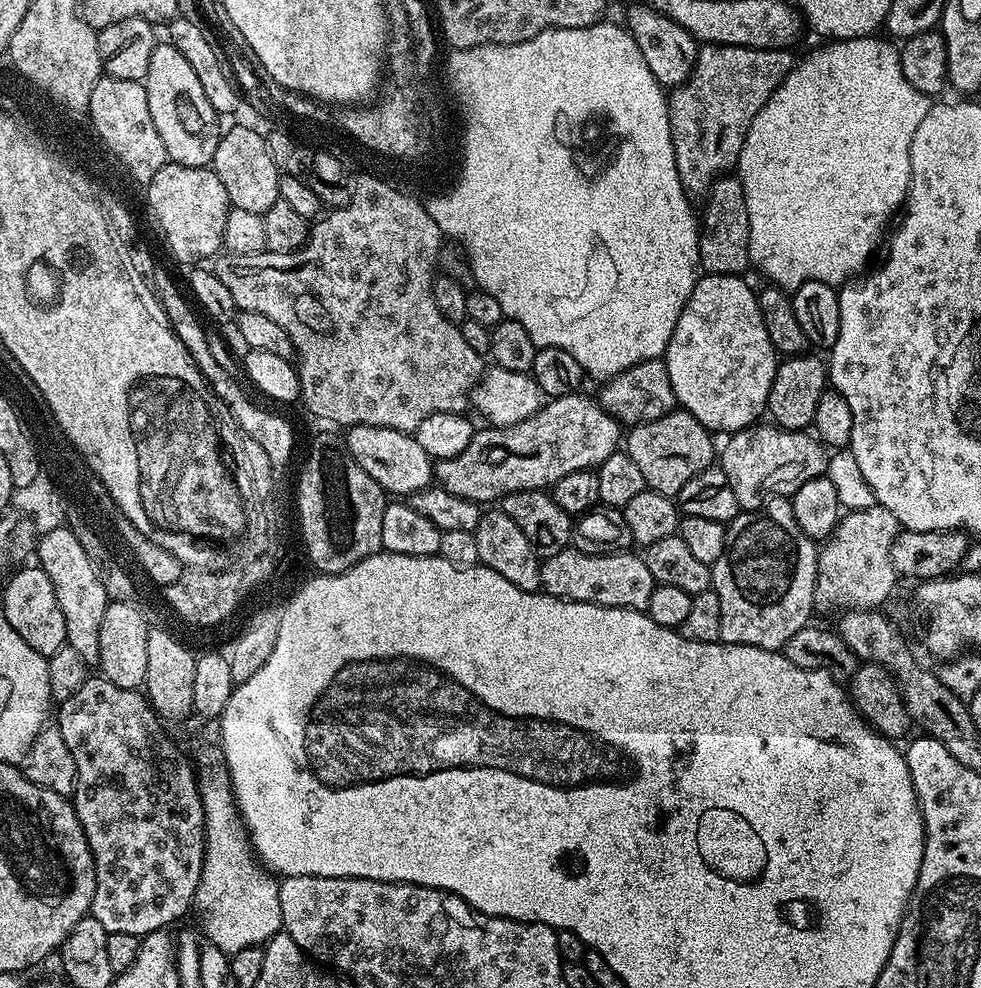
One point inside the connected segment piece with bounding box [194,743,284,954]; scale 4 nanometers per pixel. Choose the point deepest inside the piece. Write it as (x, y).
(239, 904)

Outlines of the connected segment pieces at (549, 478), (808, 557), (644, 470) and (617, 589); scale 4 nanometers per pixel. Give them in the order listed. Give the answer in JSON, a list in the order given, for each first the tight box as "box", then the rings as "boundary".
[{"box":[434,392,622,506],"boundary":[[[571,392],[568,396],[549,399],[539,412],[526,421],[505,428],[484,426],[484,429],[473,431],[470,446],[454,458],[437,460],[434,464],[434,480],[439,487],[458,494],[458,498],[470,498],[481,506],[488,506],[491,500],[503,501],[511,492],[522,490],[551,489],[566,474],[587,472],[599,468],[610,454],[614,454],[622,444],[622,425],[599,402],[599,399],[584,396],[580,392]]]},{"box":[711,496,818,652],"boundary":[[[773,496],[765,500],[760,508],[741,511],[727,525],[727,530],[726,546],[722,558],[718,558],[718,562],[711,565],[711,591],[718,594],[718,606],[722,606],[722,634],[720,635],[720,640],[726,644],[754,646],[755,648],[765,648],[771,652],[783,649],[784,644],[790,642],[790,638],[794,638],[794,634],[798,634],[798,630],[809,627],[811,620],[808,619],[811,618],[812,612],[814,613],[814,605],[816,602],[816,557],[818,555],[817,541],[811,540],[806,534],[802,534],[798,522],[794,520],[794,510],[792,509],[791,499],[786,496]]]},{"box":[626,410,718,497],"boundary":[[[673,410],[658,420],[645,420],[629,432],[632,433],[626,436],[628,456],[634,458],[645,485],[663,496],[679,497],[682,486],[713,467],[718,456],[717,445],[712,445],[713,433],[704,428],[698,418],[683,410]]]},{"box":[540,546,656,612],"boundary":[[[571,546],[558,554],[547,557],[540,565],[540,587],[549,596],[557,596],[559,600],[577,600],[587,604],[597,604],[607,608],[632,608],[635,612],[647,612],[650,606],[650,594],[656,588],[656,579],[646,570],[643,555],[635,551],[611,552],[610,554],[586,554]]]}]

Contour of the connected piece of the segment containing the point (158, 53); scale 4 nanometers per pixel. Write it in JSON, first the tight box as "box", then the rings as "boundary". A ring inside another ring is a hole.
{"box":[142,42,218,128],"boundary":[[[160,42],[152,49],[142,83],[155,128],[213,128],[218,124],[218,113],[214,106],[210,106],[210,98],[206,98],[206,90],[202,90],[202,82],[198,82],[194,66],[190,66],[175,43]]]}

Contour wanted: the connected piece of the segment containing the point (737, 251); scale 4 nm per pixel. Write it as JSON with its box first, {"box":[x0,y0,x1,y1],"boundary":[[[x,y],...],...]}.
{"box":[700,174,752,276],"boundary":[[[725,174],[706,193],[708,205],[700,224],[700,264],[707,275],[744,276],[752,264],[750,218],[746,210],[746,194],[739,175]]]}

